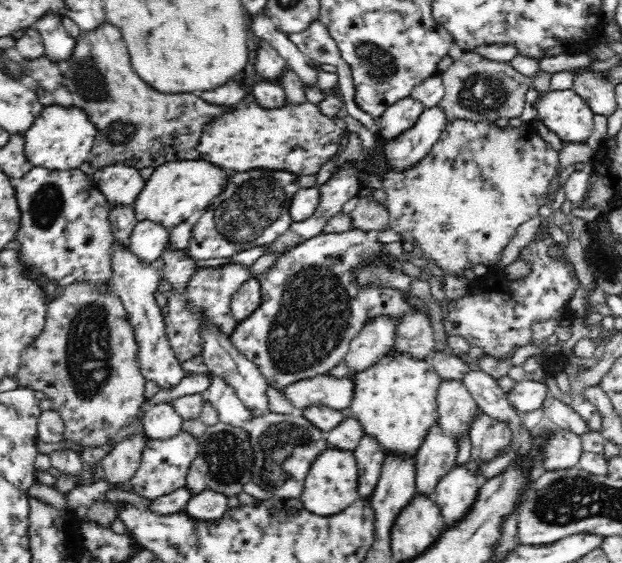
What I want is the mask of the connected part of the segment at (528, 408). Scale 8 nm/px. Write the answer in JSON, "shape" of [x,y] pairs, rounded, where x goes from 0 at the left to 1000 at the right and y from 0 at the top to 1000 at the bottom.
{"shape":[[[839,675],[828,680],[815,700],[815,710],[831,735],[846,735],[870,725],[881,698],[876,680]]]}

